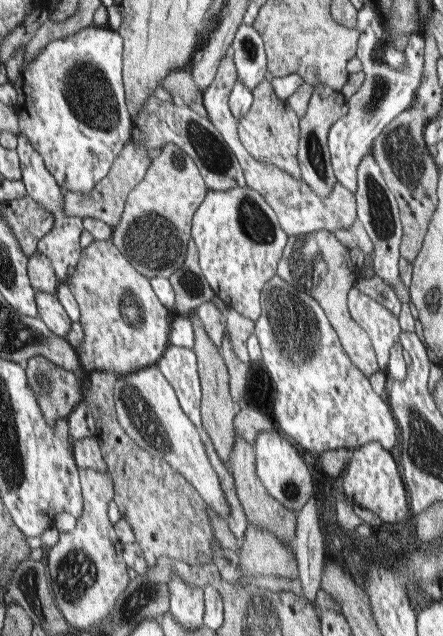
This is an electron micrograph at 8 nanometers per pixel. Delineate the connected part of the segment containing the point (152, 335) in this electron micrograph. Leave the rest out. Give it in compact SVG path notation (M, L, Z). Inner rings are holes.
M94 240L92 243L81 250L80 260L73 270L73 273L66 279L66 284L74 296L74 300L79 304L80 320L79 322L84 329L84 342L80 347L75 348L75 351L80 357L83 369L90 373L95 370L101 371L112 371L117 372L118 375L126 375L130 372L134 372L138 369L144 368L146 366L152 366L156 364L167 349L169 344L169 334L171 331L171 322L169 308L166 308L160 300L157 298L156 294L153 292L150 279L143 275L140 271L137 271L130 263L129 260L117 249L117 246L112 240Z

